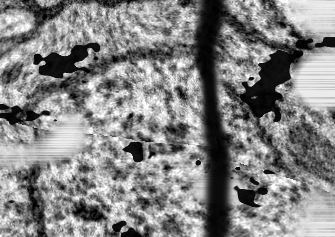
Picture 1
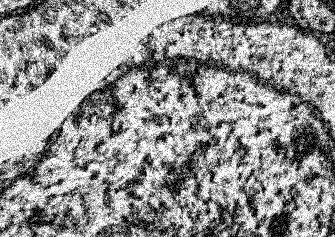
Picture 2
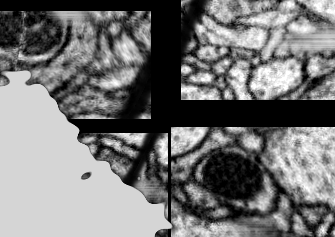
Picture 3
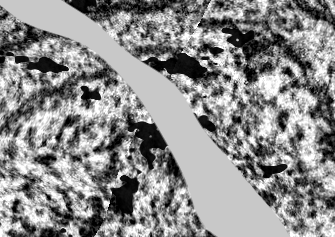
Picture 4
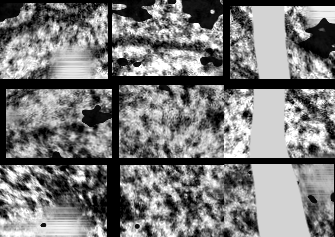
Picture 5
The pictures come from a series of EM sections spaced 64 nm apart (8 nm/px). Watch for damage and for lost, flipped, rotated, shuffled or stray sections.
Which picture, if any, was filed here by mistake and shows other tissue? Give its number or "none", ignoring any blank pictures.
3

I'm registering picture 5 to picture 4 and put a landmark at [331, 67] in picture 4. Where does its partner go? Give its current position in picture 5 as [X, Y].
[327, 101]

